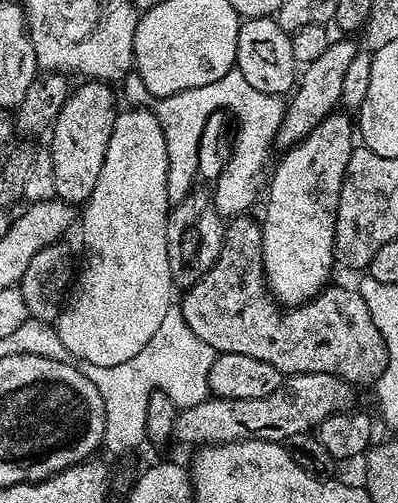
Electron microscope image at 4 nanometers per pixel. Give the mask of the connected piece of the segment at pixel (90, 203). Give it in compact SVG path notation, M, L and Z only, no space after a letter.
M150 109L121 110L106 145L106 157L102 161L102 173L98 173L98 185L94 185L94 193L90 193L87 203L82 207L84 247L88 250L88 256L84 259L84 268L81 271L79 268L74 290L61 310L60 318L54 323L58 337L72 354L73 360L93 362L98 366L122 365L134 357L157 332L166 311L174 305L174 284L166 249L169 210L168 154L162 125Z

